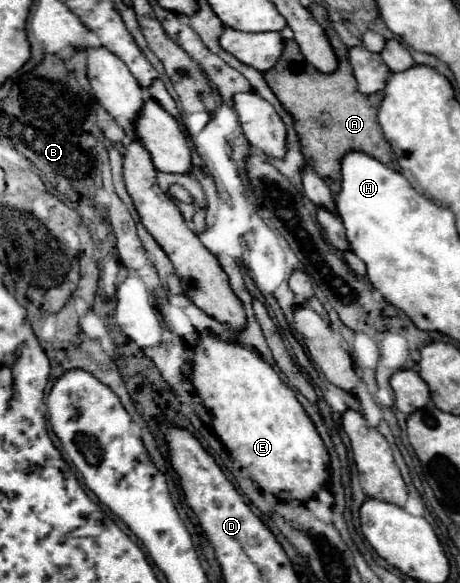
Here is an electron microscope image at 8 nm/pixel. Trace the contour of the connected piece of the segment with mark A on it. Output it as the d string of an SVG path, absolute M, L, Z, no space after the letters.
M331 31L331 47L339 59L339 67L333 73L289 73L285 69L283 59L277 65L263 73L267 85L275 93L275 97L283 103L285 111L295 121L295 131L301 137L301 153L305 153L305 161L317 175L323 179L339 181L341 173L337 173L337 161L347 151L365 151L381 163L391 163L393 153L389 143L385 141L379 123L375 121L375 107L379 107L383 93L363 95L357 91L357 81L351 73L351 65L347 59L347 47L339 41L335 31Z

